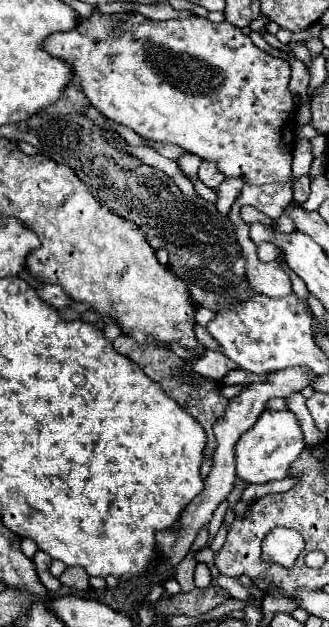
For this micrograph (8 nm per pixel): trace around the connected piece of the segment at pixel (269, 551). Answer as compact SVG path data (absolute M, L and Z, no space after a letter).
M277 527L263 539L261 559L265 563L277 563L285 569L291 569L301 551L303 551L303 537L295 529Z

